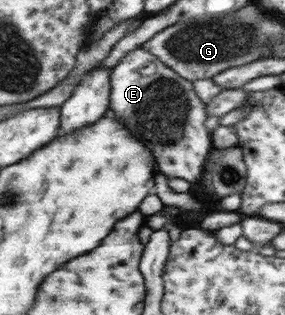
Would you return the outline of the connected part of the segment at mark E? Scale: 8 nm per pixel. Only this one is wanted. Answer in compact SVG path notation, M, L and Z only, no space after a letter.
M141 47L130 51L112 69L111 109L127 127L145 139L153 149L161 171L169 177L201 183L207 157L213 153L211 132L207 131L207 106L193 89L192 81L179 75L153 52Z

